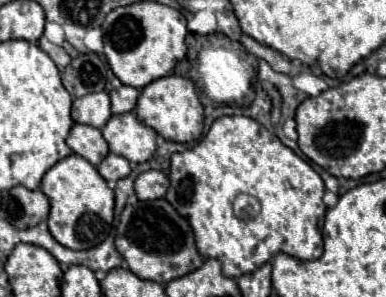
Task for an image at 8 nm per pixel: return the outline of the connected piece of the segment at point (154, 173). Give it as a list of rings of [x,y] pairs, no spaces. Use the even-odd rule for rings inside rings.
[[[148,170],[148,172],[142,172],[136,178],[136,196],[140,200],[164,198],[168,186],[170,186],[170,180],[168,180],[168,176],[164,172],[160,172],[160,170]]]

